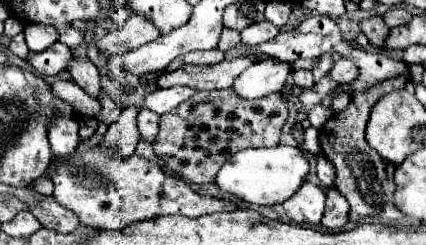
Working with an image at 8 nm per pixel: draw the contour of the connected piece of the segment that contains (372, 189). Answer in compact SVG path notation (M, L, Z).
M408 75L404 77L394 77L388 79L364 93L354 93L350 105L332 115L320 129L320 147L322 153L326 155L326 159L334 165L336 169L336 177L334 177L334 187L348 199L350 203L350 217L372 217L378 213L384 213L384 205L386 201L392 201L394 195L394 165L390 161L384 161L364 139L364 129L366 129L366 121L368 115L372 111L372 107L376 105L376 101L396 89L404 89L404 85L408 83Z

